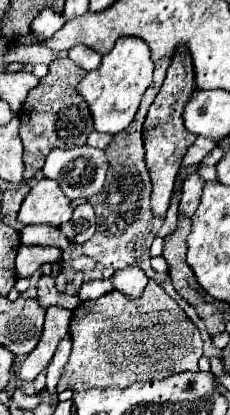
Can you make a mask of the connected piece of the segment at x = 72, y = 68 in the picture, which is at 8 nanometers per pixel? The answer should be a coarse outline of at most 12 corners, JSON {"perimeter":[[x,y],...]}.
{"perimeter":[[59,58],[19,110],[23,180],[49,150],[93,132],[75,90],[85,70]]}

